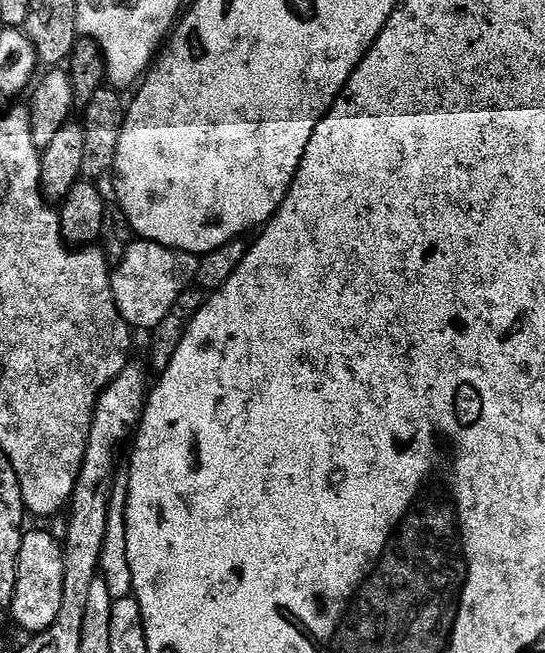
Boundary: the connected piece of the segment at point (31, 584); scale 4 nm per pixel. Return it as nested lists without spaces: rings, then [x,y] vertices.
[[[25,531],[22,550],[18,558],[18,586],[10,605],[10,616],[28,634],[45,632],[51,628],[58,610],[62,610],[64,578],[64,550],[59,539],[48,532]]]

